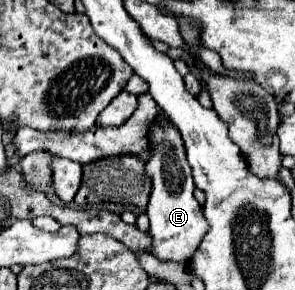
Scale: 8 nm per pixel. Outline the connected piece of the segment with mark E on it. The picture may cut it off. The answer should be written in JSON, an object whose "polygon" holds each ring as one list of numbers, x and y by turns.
{"polygon":[[162,114,162,118,154,118,146,128,146,138,150,142,148,158,144,160,144,170,152,182,150,198,146,216,150,218,150,234,154,238,152,242,152,256,160,260,176,260,176,262,188,262,200,244,202,236,208,230,208,222,202,214,202,206,194,198,194,180,192,180,192,168,186,160,186,148,180,132,174,128,174,124,168,120,168,116]]}

